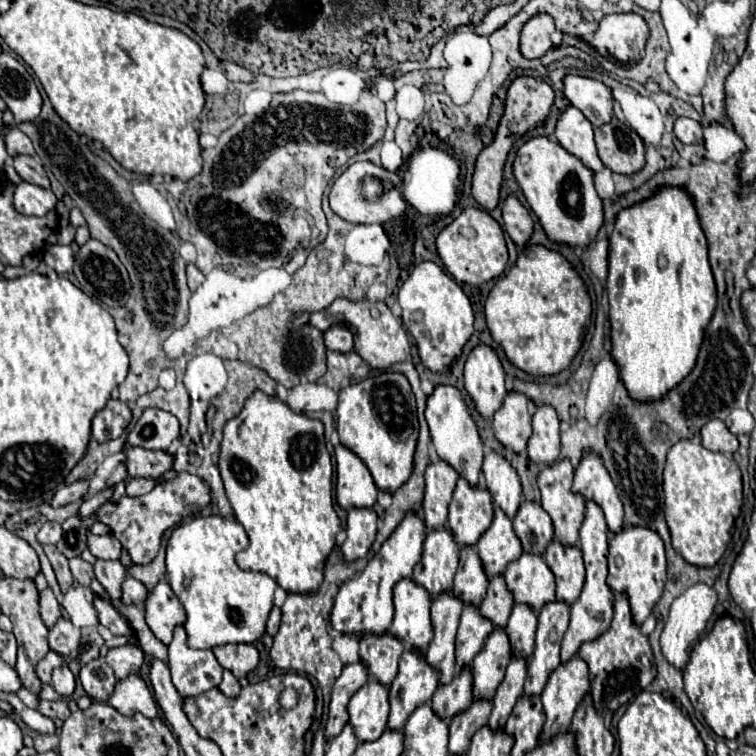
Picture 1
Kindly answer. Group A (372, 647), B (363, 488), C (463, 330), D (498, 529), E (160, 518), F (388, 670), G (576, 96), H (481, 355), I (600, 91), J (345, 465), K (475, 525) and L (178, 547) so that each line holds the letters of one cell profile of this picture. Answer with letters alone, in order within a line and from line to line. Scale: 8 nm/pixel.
A F
B J
C
D
E
G I
H
K
L

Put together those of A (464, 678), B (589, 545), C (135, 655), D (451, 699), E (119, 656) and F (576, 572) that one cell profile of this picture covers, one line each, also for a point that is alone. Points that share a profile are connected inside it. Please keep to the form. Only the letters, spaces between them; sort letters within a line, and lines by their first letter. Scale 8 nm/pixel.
A D
B
C E
F

